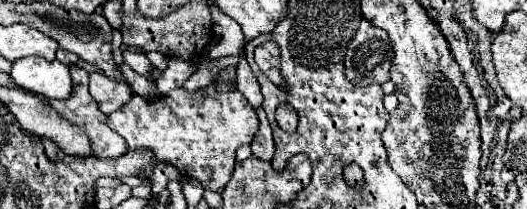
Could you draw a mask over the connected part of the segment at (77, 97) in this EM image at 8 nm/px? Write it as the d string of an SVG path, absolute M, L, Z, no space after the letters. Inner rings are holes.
M72 65L70 67L70 75L72 75L72 93L70 93L68 99L56 101L56 99L46 99L42 95L36 95L36 97L44 99L52 109L56 109L64 119L68 119L76 127L82 127L82 131L88 135L88 139L92 143L92 155L96 155L98 159L118 159L128 149L126 141L122 137L118 137L114 131L108 129L106 115L98 109L98 103L92 99L92 95L88 95L88 71L78 67L78 65Z

